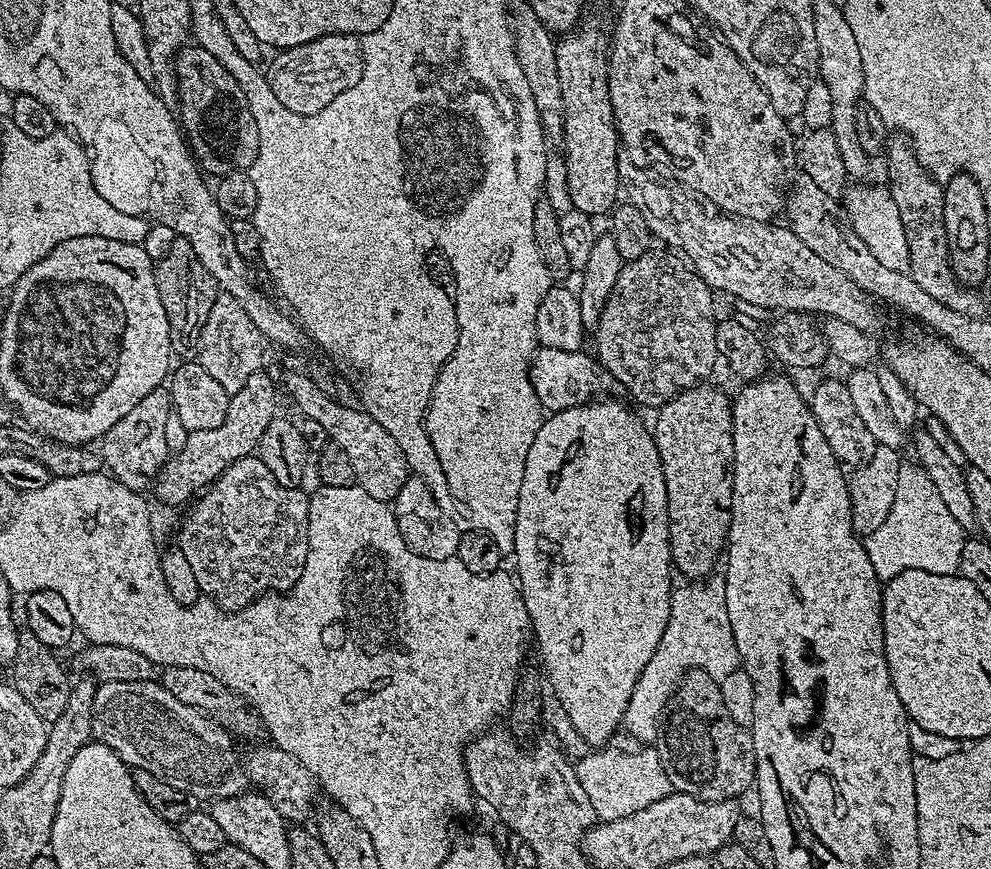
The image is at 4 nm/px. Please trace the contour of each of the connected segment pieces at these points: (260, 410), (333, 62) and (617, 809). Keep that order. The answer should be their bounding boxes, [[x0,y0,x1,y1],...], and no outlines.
[[154,370,278,504],[266,34,363,115],[575,746,672,820]]

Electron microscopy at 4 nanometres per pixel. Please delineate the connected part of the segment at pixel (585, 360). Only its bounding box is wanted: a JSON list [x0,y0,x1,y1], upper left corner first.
[528,347,617,413]

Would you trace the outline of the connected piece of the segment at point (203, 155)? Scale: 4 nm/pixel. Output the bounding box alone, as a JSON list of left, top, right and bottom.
[176,42,258,178]

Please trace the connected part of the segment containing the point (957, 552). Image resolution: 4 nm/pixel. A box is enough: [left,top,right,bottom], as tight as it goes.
[863,466,966,582]

